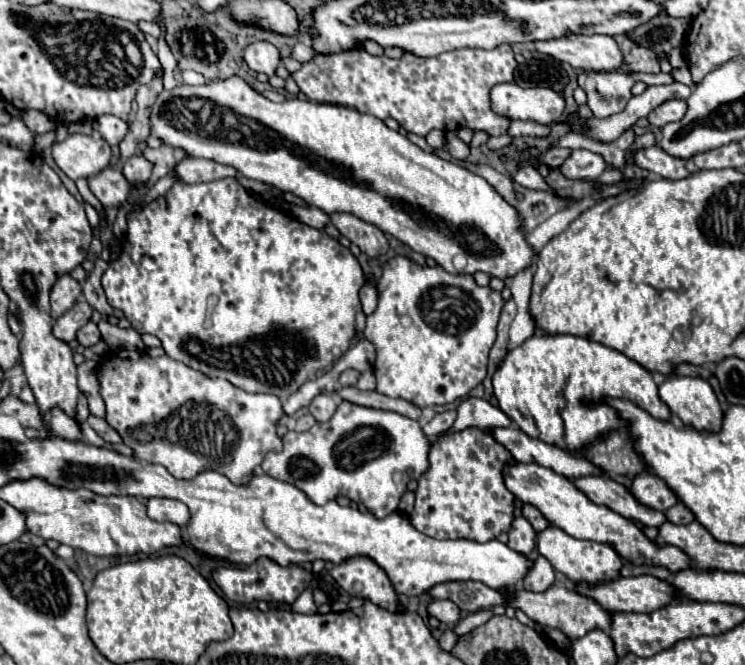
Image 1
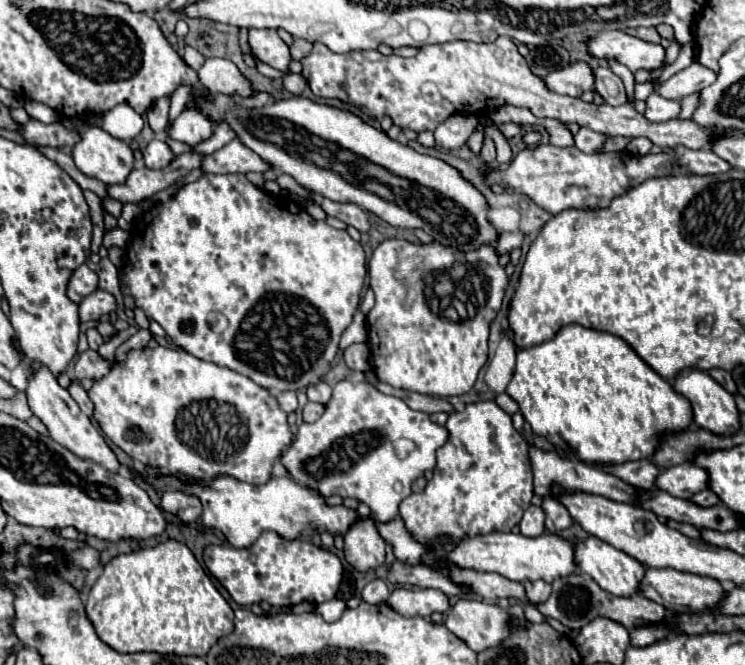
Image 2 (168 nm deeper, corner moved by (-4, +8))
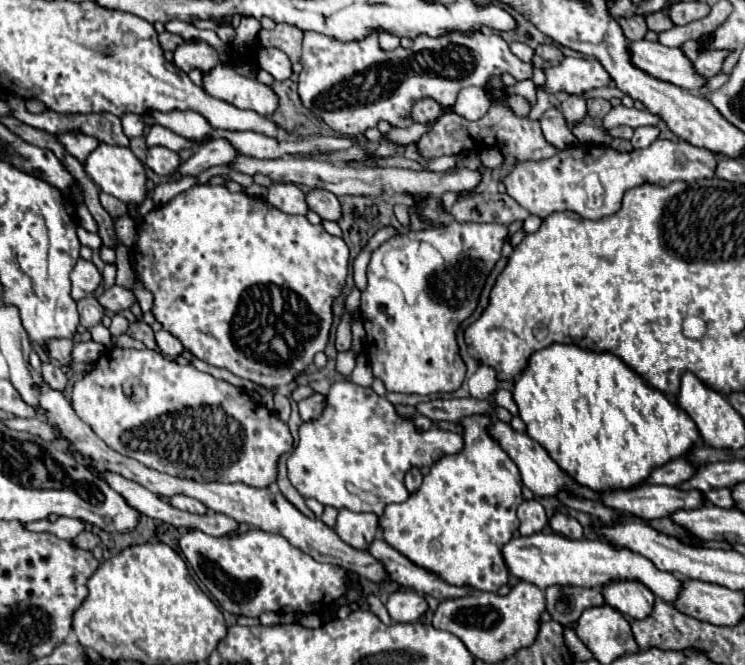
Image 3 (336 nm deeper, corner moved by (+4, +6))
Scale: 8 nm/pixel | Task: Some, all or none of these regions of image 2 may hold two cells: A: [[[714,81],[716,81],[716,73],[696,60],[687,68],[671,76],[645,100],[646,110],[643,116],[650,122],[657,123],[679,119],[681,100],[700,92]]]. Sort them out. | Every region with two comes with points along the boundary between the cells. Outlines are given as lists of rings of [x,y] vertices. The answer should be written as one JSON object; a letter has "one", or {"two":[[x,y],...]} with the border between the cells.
{"A":{"two":[[655,93],[657,92],[666,98],[680,101]]}}

